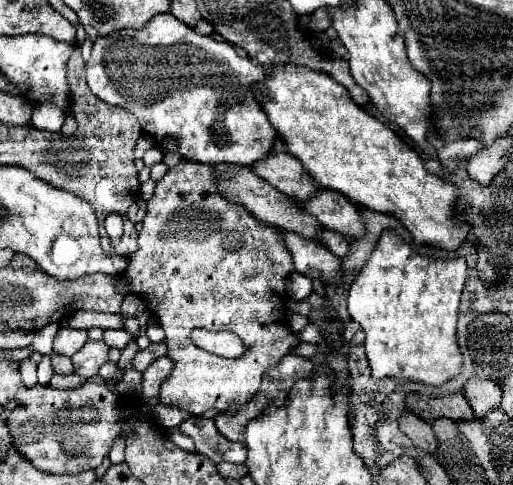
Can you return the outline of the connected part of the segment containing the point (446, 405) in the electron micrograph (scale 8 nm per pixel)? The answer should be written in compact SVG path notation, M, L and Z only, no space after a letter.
M450 394L446 398L434 398L432 400L432 412L424 412L426 416L420 416L426 422L434 422L440 418L448 418L452 422L468 422L474 420L474 412L466 398L462 394Z

